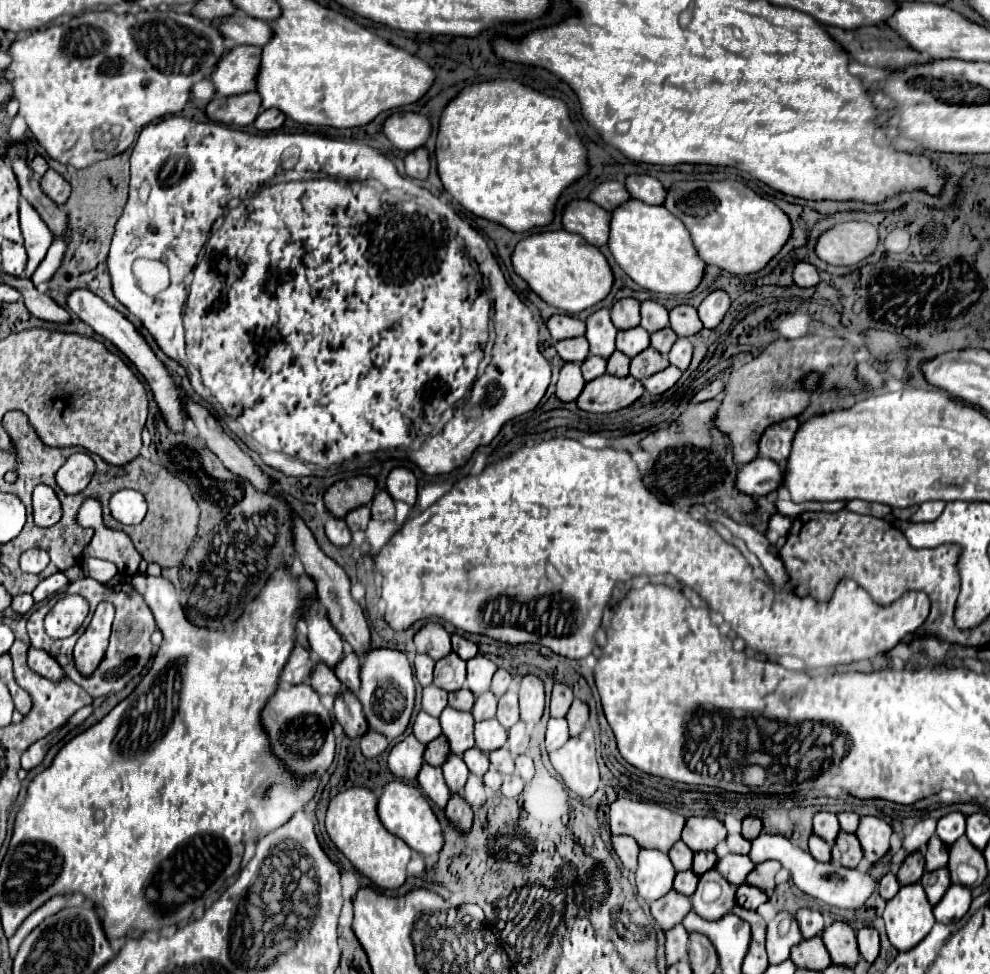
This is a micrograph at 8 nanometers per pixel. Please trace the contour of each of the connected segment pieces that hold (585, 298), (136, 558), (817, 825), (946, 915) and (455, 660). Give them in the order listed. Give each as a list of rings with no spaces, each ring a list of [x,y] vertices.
[[[566,230],[540,232],[524,238],[512,254],[512,264],[516,274],[520,274],[546,304],[566,314],[576,314],[596,306],[614,286],[614,274],[606,256],[582,236]]]
[[[104,526],[96,528],[92,542],[84,550],[84,556],[112,560],[120,568],[120,574],[126,578],[130,578],[138,572],[138,564],[142,560],[126,532],[110,530]]]
[[[818,812],[814,816],[814,834],[816,836],[820,836],[822,840],[826,840],[828,844],[834,844],[838,832],[840,832],[840,822],[838,822],[836,814]]]
[[[952,884],[948,888],[948,892],[942,896],[940,904],[934,906],[934,916],[942,924],[956,922],[956,920],[960,920],[968,912],[970,902],[972,902],[970,888],[966,888],[962,884]]]
[[[450,652],[448,656],[436,662],[436,670],[434,670],[436,686],[454,692],[464,686],[464,680],[466,680],[466,662],[456,652]]]

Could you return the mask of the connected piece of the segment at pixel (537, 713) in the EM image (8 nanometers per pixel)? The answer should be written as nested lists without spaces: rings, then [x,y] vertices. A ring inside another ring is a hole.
[[[526,674],[520,680],[520,718],[530,726],[542,718],[544,712],[544,682],[534,676]]]

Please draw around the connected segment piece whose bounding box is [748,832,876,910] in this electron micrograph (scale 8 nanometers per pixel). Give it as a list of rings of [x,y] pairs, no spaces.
[[[762,832],[756,840],[752,840],[752,850],[748,856],[754,860],[754,864],[766,862],[766,860],[778,860],[784,868],[788,868],[792,872],[792,880],[802,892],[806,892],[806,894],[810,894],[810,896],[814,896],[814,898],[818,898],[830,906],[856,910],[876,890],[876,880],[870,878],[868,874],[864,874],[860,870],[850,870],[850,868],[838,866],[834,862],[828,862],[828,864],[818,862],[812,858],[810,852],[794,846],[784,836],[772,836],[772,834]]]

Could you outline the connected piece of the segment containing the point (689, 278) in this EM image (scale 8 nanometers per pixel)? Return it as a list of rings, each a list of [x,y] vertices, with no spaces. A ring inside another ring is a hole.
[[[628,200],[628,204],[612,212],[608,248],[620,268],[650,292],[690,294],[698,288],[706,272],[706,262],[700,260],[682,220],[676,220],[664,206],[648,206],[640,200]]]

